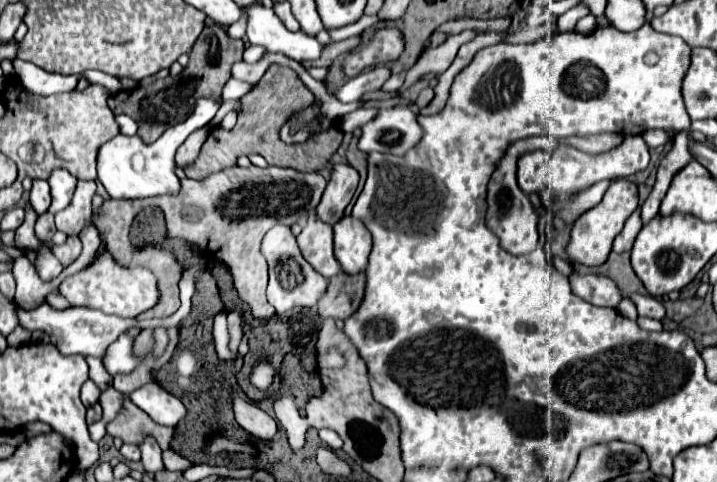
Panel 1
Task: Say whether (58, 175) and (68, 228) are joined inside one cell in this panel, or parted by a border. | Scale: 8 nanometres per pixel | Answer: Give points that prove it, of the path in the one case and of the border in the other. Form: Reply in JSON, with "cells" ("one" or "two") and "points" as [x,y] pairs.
{"cells":"two","points":[[55,215],[57,214],[57,212],[63,211],[65,208],[67,208],[67,206],[69,206],[69,204],[71,204],[78,183],[78,179]]}

